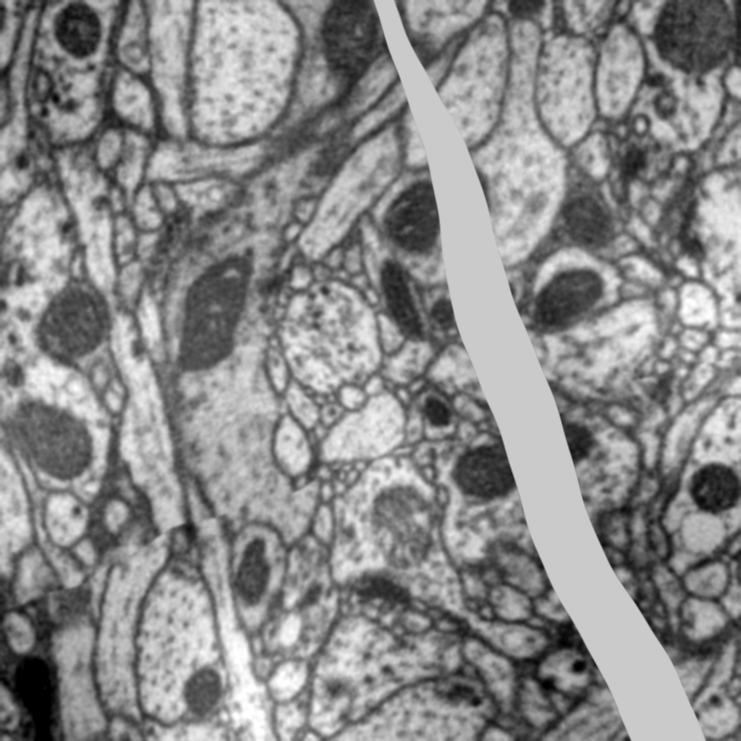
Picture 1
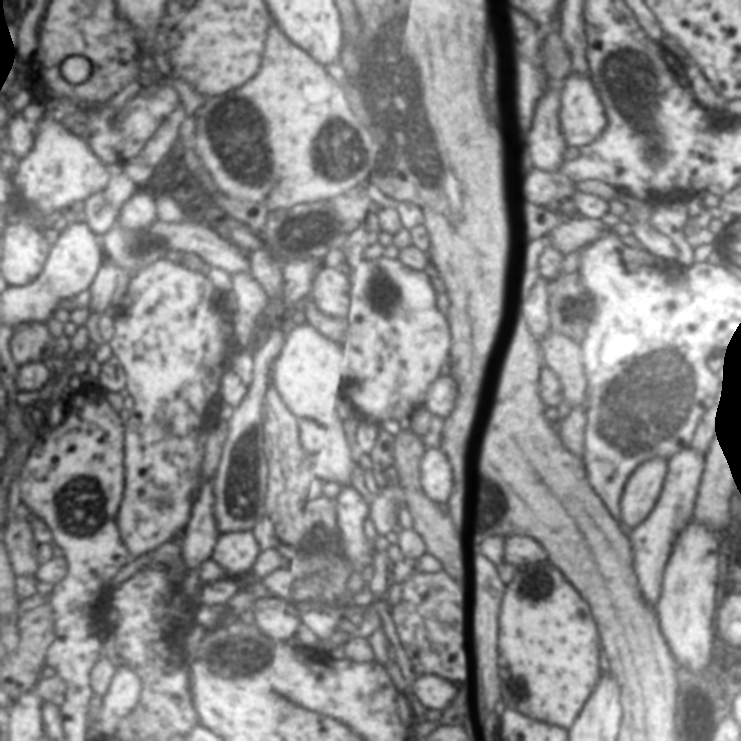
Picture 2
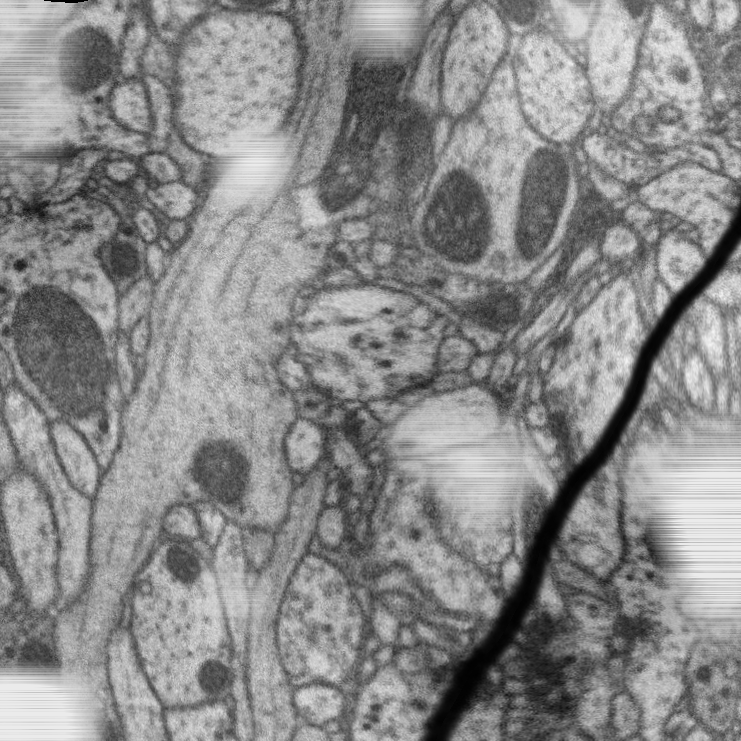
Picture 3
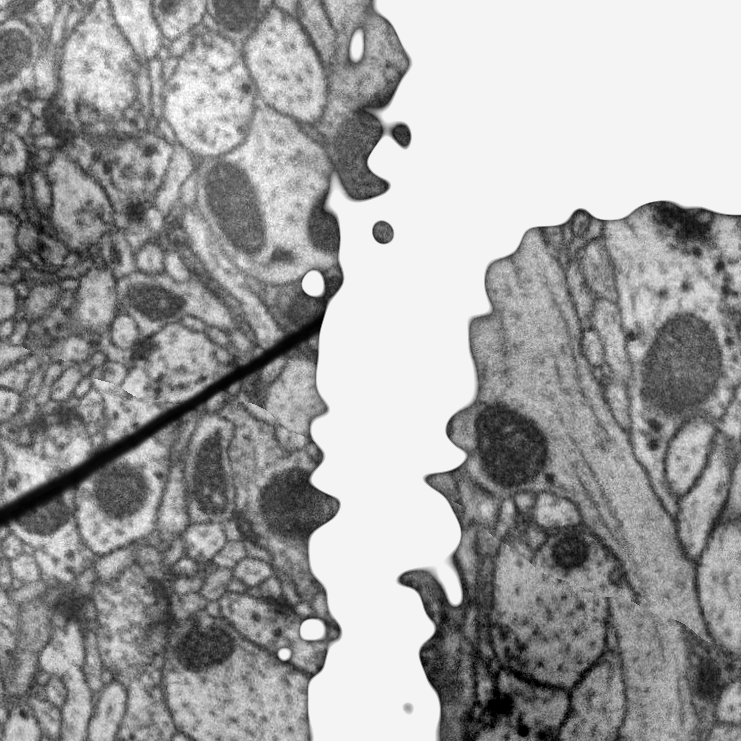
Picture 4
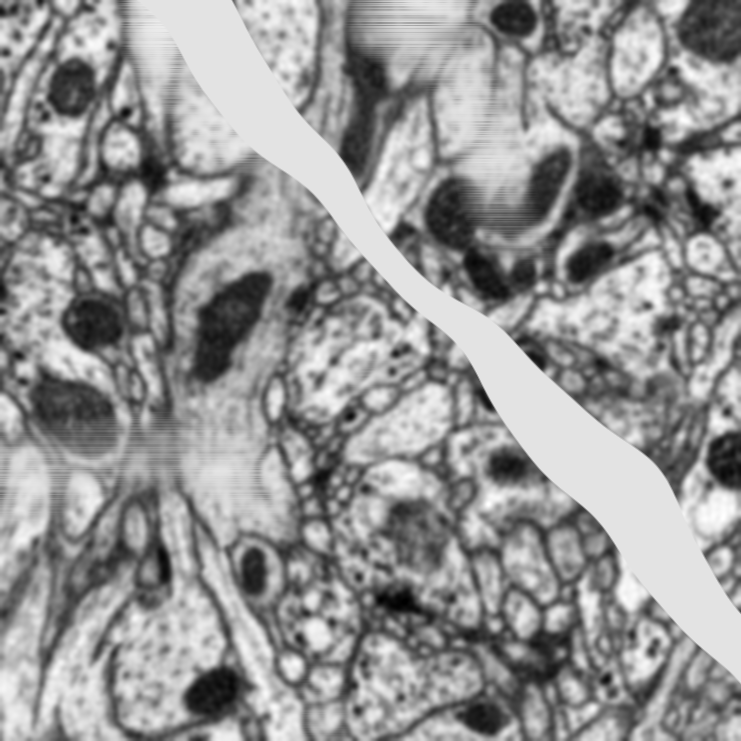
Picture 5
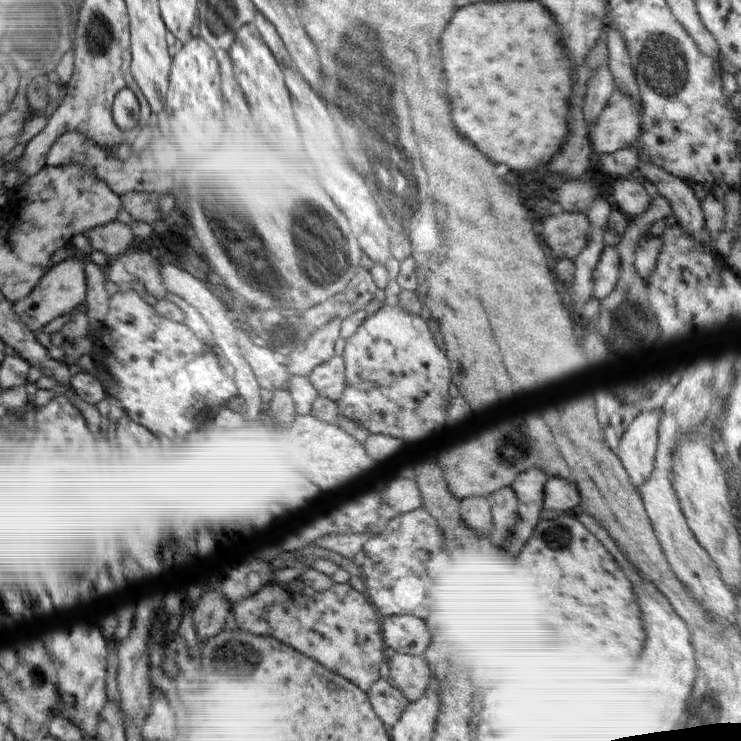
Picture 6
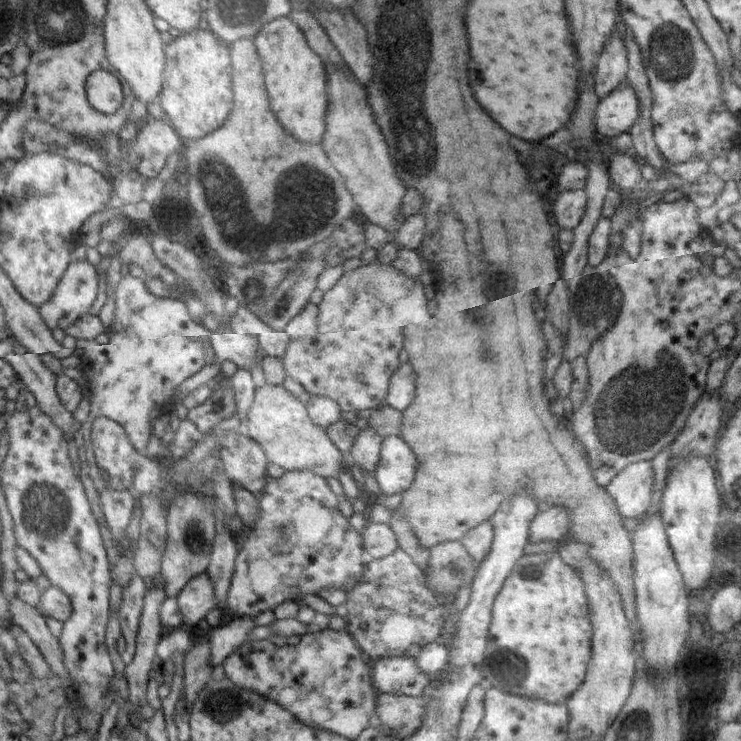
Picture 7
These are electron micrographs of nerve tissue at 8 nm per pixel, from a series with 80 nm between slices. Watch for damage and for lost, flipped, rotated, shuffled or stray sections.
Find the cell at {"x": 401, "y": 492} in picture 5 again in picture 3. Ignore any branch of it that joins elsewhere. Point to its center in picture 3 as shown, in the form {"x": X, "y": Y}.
{"x": 403, "y": 528}

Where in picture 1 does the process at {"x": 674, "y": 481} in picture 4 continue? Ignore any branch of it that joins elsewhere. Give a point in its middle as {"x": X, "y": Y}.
{"x": 66, "y": 519}

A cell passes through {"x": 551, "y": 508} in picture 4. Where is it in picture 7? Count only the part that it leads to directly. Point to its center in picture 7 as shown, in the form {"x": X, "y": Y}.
{"x": 548, "y": 525}

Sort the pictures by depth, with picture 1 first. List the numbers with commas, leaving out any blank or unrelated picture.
1, 5, 7, 6, 3, 2, 4

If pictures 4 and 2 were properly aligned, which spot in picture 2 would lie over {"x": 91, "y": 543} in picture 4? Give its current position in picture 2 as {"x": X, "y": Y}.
{"x": 126, "y": 549}

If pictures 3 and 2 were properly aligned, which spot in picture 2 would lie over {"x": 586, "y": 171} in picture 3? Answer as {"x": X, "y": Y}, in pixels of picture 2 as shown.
{"x": 182, "y": 130}

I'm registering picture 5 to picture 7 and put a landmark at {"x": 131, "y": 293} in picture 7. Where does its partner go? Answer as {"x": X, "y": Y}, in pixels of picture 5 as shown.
{"x": 648, "y": 257}

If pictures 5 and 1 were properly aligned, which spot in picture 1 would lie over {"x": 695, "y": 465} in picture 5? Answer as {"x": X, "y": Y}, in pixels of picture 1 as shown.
{"x": 673, "y": 495}

